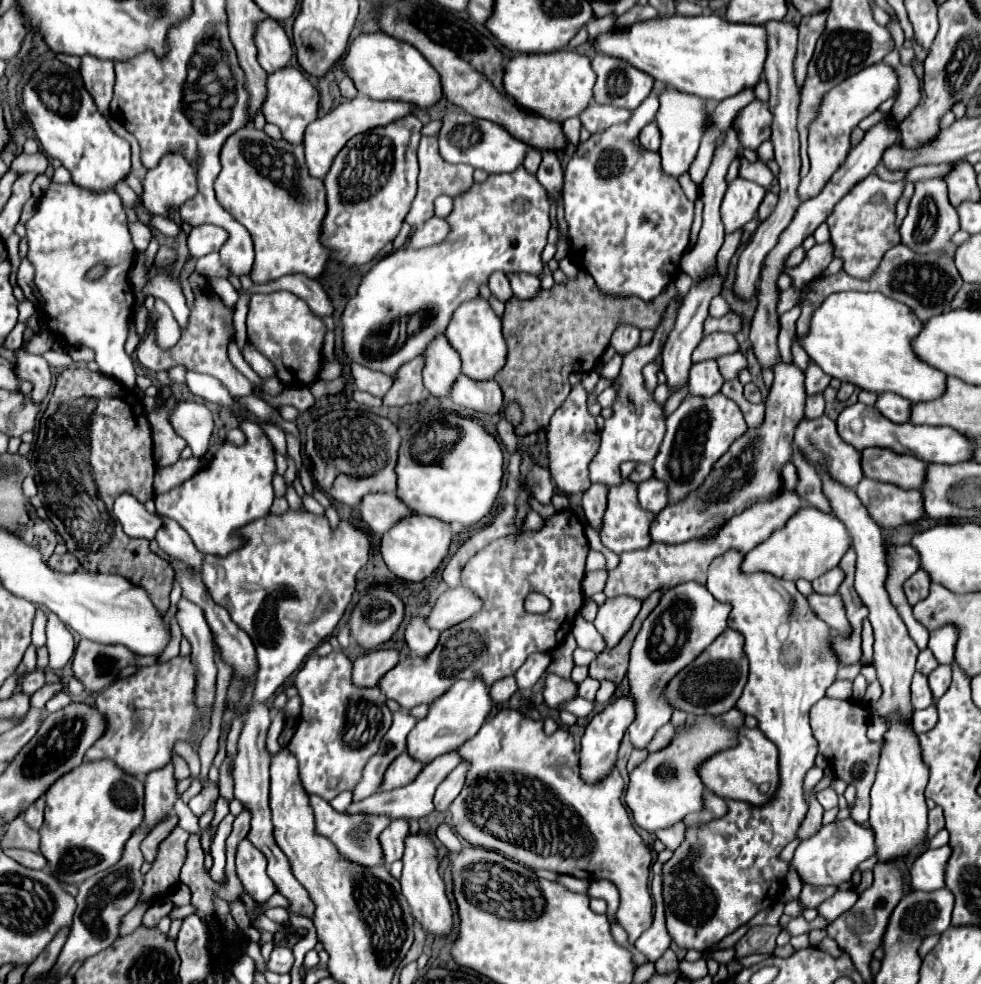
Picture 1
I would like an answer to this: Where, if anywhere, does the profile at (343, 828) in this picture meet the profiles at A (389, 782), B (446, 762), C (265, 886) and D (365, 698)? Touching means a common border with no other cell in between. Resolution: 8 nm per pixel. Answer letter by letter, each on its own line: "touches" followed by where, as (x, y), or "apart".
A: apart
B: touches (370, 812)
C: apart
D: touches (319, 797)

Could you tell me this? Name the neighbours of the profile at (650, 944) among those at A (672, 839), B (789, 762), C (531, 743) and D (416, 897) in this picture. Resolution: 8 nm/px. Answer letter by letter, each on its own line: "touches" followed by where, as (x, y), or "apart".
A: apart
B: touches (665, 921)
C: touches (650, 925)
D: apart

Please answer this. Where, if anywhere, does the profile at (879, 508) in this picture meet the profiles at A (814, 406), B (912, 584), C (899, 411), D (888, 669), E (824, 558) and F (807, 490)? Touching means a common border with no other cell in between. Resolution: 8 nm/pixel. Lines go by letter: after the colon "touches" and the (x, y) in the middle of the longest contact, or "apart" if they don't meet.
A: apart
B: apart
C: apart
D: touches (866, 510)
E: apart
F: apart

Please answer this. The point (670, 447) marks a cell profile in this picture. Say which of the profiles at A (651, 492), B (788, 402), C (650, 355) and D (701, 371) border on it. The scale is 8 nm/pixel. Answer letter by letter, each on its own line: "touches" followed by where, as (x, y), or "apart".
A: touches (665, 483)
B: touches (711, 468)
C: touches (662, 440)
D: touches (704, 397)

